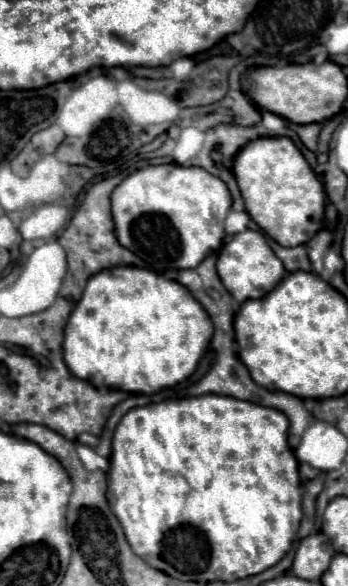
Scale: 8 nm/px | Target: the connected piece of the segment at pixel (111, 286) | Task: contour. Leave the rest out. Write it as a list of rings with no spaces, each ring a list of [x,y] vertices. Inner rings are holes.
[[[114,266],[94,274],[72,310],[64,328],[64,362],[76,378],[90,382],[92,386],[112,388],[122,392],[154,394],[162,388],[184,382],[198,366],[204,348],[212,338],[214,326],[206,310],[196,302],[190,290],[174,280],[166,280],[144,268]]]

